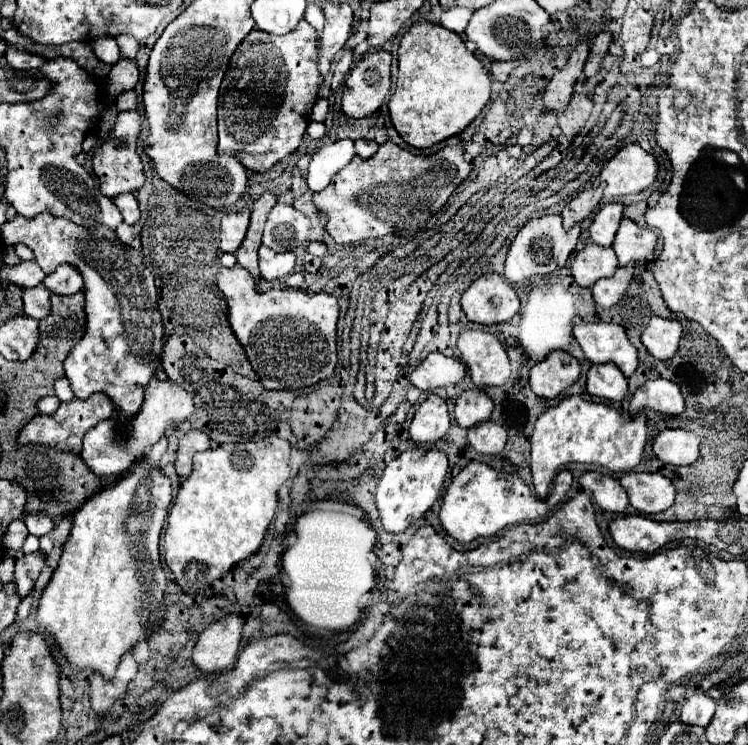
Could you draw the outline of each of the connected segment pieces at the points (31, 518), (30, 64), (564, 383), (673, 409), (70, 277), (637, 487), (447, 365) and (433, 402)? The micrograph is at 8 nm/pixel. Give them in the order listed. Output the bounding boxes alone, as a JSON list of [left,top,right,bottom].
[[25,513,53,535],[5,47,45,69],[529,351,581,399],[629,379,685,415],[43,265,83,295],[621,473,675,513],[409,353,465,391],[409,393,449,443]]

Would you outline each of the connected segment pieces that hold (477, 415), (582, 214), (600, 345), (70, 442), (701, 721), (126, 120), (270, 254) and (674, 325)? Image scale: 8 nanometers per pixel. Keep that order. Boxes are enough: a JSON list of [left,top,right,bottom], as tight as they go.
[[455,387,493,429],[561,189,601,229],[573,323,637,377],[19,393,113,453],[679,693,715,727],[93,111,145,197],[259,245,295,281],[641,317,681,359]]

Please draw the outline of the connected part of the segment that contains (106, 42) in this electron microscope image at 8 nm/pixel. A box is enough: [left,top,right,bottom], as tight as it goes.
[93,37,119,65]

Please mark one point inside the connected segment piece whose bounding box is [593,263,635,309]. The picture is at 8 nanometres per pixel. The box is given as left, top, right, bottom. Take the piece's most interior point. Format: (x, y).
(607, 292)

